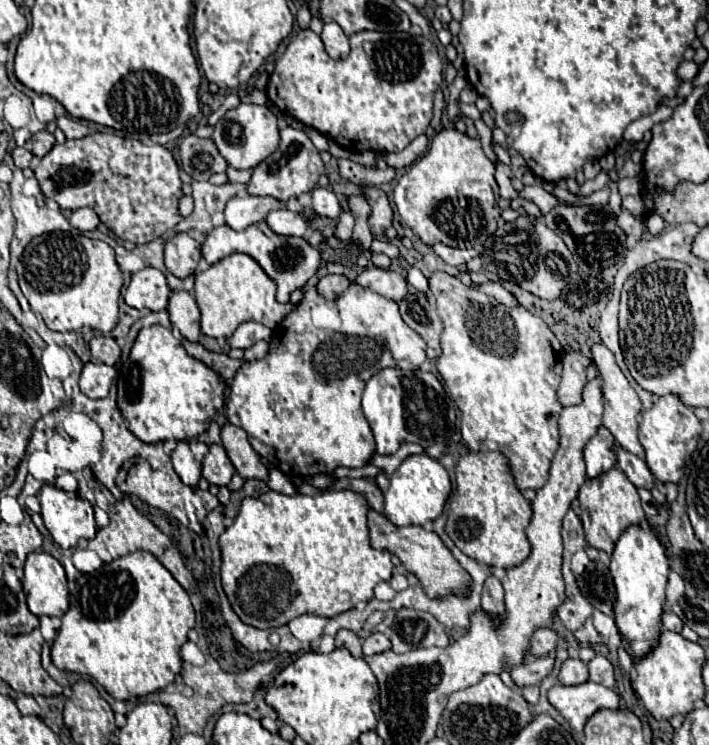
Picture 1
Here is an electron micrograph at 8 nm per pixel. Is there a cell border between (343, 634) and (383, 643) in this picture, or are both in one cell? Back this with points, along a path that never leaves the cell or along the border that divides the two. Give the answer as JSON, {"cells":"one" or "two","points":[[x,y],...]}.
{"cells":"two","points":[[362,637],[361,644],[364,657]]}

